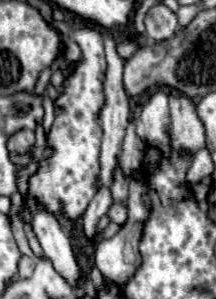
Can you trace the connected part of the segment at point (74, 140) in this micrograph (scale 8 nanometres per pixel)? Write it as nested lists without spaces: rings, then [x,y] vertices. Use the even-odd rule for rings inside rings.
[[[73,26],[71,40],[81,48],[81,60],[73,66],[63,82],[63,92],[57,96],[55,104],[55,122],[47,132],[47,146],[53,150],[49,158],[39,160],[37,172],[29,178],[29,194],[57,220],[67,216],[77,220],[89,206],[95,196],[95,182],[99,176],[99,148],[103,130],[97,122],[99,112],[105,104],[103,80],[105,80],[105,54],[103,54],[103,36],[91,26]]]

